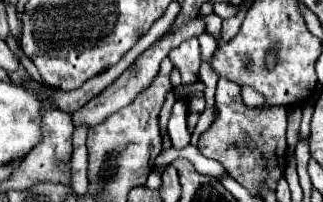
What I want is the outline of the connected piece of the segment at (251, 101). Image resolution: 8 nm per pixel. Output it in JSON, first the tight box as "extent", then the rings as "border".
{"extent":[241,86,264,108],"border":[[[249,86],[241,87],[241,96],[248,108],[258,108],[264,104],[264,97]]]}

